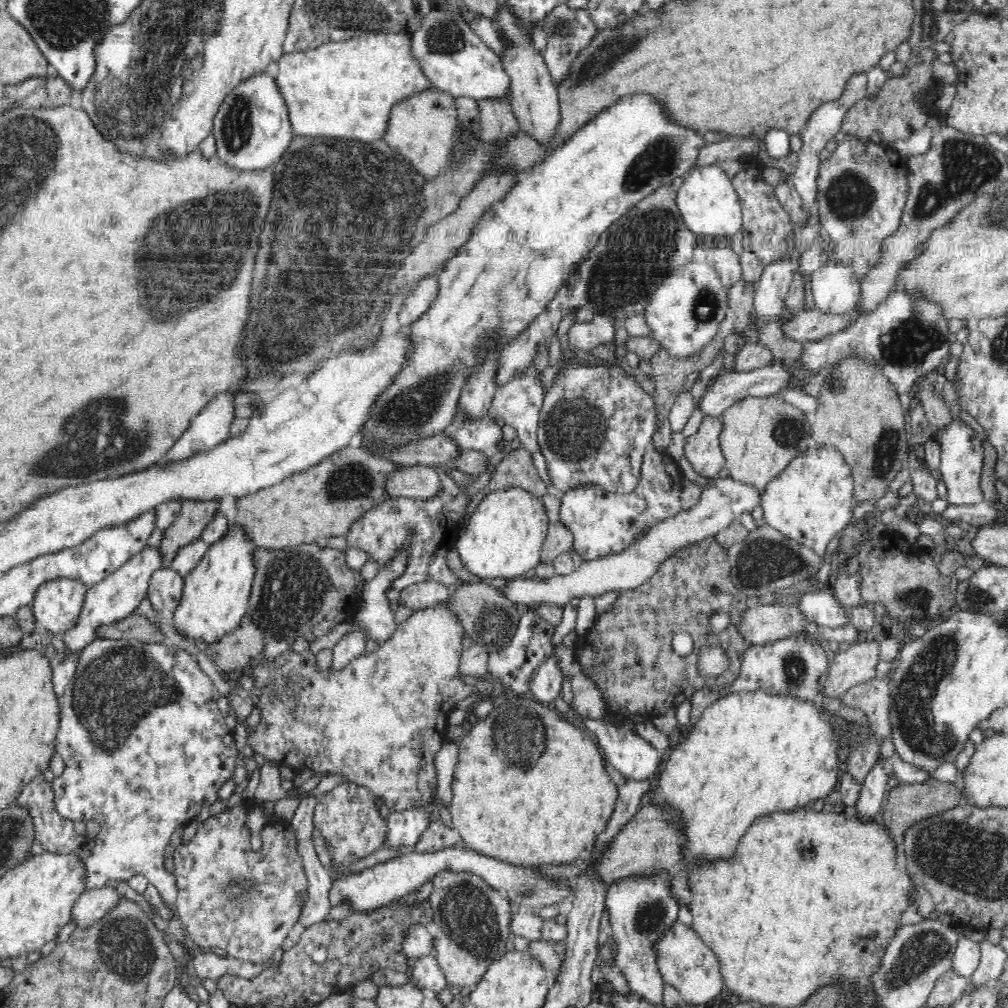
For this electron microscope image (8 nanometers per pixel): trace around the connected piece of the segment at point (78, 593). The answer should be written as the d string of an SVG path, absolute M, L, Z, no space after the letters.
M71 578L43 582L30 604L36 622L53 634L74 628L82 612L87 589L86 585Z

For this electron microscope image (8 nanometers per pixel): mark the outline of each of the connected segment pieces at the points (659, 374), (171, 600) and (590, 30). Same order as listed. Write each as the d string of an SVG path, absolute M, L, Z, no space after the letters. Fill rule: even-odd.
M660 348L651 358L654 369L655 392L653 397L655 410L655 429L652 434L651 444L656 452L666 452L672 446L673 430L670 424L670 412L687 376L692 371L701 371L696 362L700 360L700 351L690 356L674 355L670 350ZM697 353L697 357L695 354Z
M167 566L152 573L146 593L153 610L165 614L178 606L182 591L183 577Z
M567 4L554 7L554 10L551 10L550 14L546 16L542 28L542 35L546 40L546 50L542 52L542 55L554 84L562 86L566 82L570 70L572 70L572 64L578 60L578 54L594 42L594 38L598 34L598 28L590 20L584 7L572 9Z

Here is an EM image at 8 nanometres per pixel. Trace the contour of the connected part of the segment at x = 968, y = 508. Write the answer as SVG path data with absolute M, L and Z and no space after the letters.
M982 501L974 504L949 503L940 516L947 522L966 522L975 527L997 525L1000 508L994 502Z

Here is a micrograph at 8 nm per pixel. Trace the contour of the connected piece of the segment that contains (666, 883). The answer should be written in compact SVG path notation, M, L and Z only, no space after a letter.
M664 870L662 873L626 875L607 886L603 900L603 908L610 918L607 933L614 950L612 966L624 974L631 991L659 1006L663 1002L665 982L658 967L657 946L678 920L680 910L680 901L672 890L672 878Z

